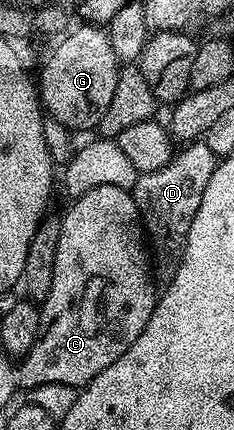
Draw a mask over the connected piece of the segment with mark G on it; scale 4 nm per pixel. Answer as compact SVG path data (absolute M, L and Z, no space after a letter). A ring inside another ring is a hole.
M96 24L83 25L77 30L69 29L59 39L61 42L45 60L38 77L38 93L43 109L72 132L101 125L122 69L114 56L114 48L110 48L107 29Z

